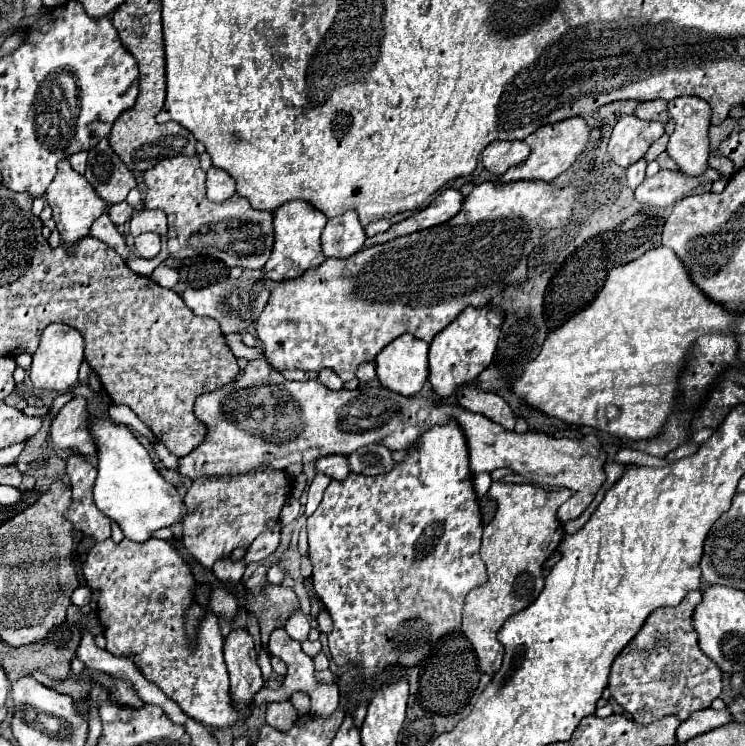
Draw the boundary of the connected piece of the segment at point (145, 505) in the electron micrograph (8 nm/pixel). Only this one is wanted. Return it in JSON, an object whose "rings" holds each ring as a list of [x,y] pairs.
{"rings":[[[91,415],[91,433],[97,441],[97,479],[93,487],[93,499],[99,511],[103,511],[109,519],[119,523],[125,537],[137,543],[151,539],[157,529],[171,527],[173,523],[183,521],[187,515],[187,507],[177,493],[175,485],[165,481],[155,469],[149,451],[141,445],[141,441],[127,429],[109,423],[101,415]]]}

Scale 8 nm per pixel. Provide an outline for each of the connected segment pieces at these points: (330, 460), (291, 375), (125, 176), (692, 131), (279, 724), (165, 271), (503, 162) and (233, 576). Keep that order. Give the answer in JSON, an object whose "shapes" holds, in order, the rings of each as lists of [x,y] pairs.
{"shapes":[[[[343,455],[321,457],[319,461],[315,461],[315,471],[317,471],[317,473],[323,473],[323,475],[327,475],[327,477],[331,477],[331,479],[343,481],[343,479],[349,475],[347,457],[343,457]]],[[[285,370],[281,372],[283,376],[290,381],[307,381],[317,379],[317,373],[313,371],[304,372],[301,370]]],[[[107,139],[99,141],[99,145],[89,151],[85,177],[109,205],[125,201],[127,193],[137,187],[133,173],[115,155]]],[[[683,95],[683,97],[675,97],[673,101],[669,101],[667,109],[669,109],[669,117],[675,121],[675,131],[673,131],[669,145],[667,145],[669,156],[663,152],[657,158],[657,162],[661,169],[679,170],[677,166],[679,165],[681,171],[687,175],[701,175],[707,169],[707,157],[711,157],[711,139],[707,137],[707,131],[711,125],[711,107],[701,97]]],[[[291,701],[267,705],[267,723],[275,725],[277,729],[289,729],[289,725],[295,721],[295,717],[297,717],[297,711],[291,705]]],[[[161,263],[161,265],[157,265],[155,271],[151,273],[151,279],[153,279],[155,283],[159,283],[161,287],[165,287],[165,289],[173,289],[175,283],[177,283],[177,279],[179,279],[179,275],[177,275],[177,271],[175,271],[173,267]]],[[[493,141],[481,153],[481,163],[489,173],[503,175],[509,167],[527,159],[529,147],[525,141]]],[[[225,557],[223,561],[217,561],[213,565],[213,573],[217,579],[221,581],[231,581],[231,583],[239,583],[241,577],[243,577],[243,571],[245,571],[245,561],[237,561],[233,563],[229,557]]]]}

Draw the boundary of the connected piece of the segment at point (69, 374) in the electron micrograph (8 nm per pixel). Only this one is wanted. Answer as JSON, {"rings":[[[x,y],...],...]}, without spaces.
{"rings":[[[51,323],[45,327],[41,335],[41,343],[37,351],[33,353],[33,363],[31,363],[31,381],[37,389],[51,389],[51,391],[67,391],[77,383],[77,371],[83,361],[83,337],[77,329],[61,325],[61,323]]]}

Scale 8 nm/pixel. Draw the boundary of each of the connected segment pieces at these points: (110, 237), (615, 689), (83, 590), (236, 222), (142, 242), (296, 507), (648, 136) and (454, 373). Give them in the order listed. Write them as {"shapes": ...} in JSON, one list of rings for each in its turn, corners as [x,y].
{"shapes":[[[[103,213],[91,227],[91,235],[103,243],[107,243],[109,247],[113,247],[125,261],[135,257],[135,253],[125,245],[123,235],[119,233],[119,229],[113,225],[113,221],[109,219],[109,213]]],[[[691,591],[677,607],[657,609],[613,663],[609,691],[639,725],[649,725],[667,715],[685,721],[691,713],[711,707],[721,693],[723,673],[699,649],[693,627],[693,611],[701,603],[701,595],[701,591]]],[[[79,587],[79,589],[75,589],[75,593],[73,593],[73,597],[71,597],[73,605],[77,605],[77,607],[87,605],[89,599],[91,599],[91,589],[89,589],[89,587]]],[[[173,157],[163,159],[157,167],[145,171],[145,207],[161,209],[169,219],[169,251],[171,257],[185,259],[195,255],[211,255],[223,261],[227,267],[245,267],[245,269],[263,269],[273,249],[273,215],[269,211],[257,211],[249,205],[249,201],[241,195],[233,195],[229,203],[211,203],[207,199],[205,187],[205,171],[199,165],[199,157]]],[[[143,233],[135,237],[135,251],[143,259],[153,259],[161,251],[161,237],[155,233]]],[[[289,499],[287,505],[283,505],[281,509],[281,525],[289,525],[291,521],[295,521],[299,517],[299,511],[301,511],[301,503],[297,499]]],[[[625,115],[617,121],[609,139],[609,155],[621,165],[629,167],[645,157],[647,149],[665,133],[657,121],[643,121],[635,115]]],[[[467,307],[449,327],[437,333],[429,345],[429,383],[433,385],[435,395],[447,397],[455,393],[493,361],[503,321],[505,311],[499,307]]]]}

